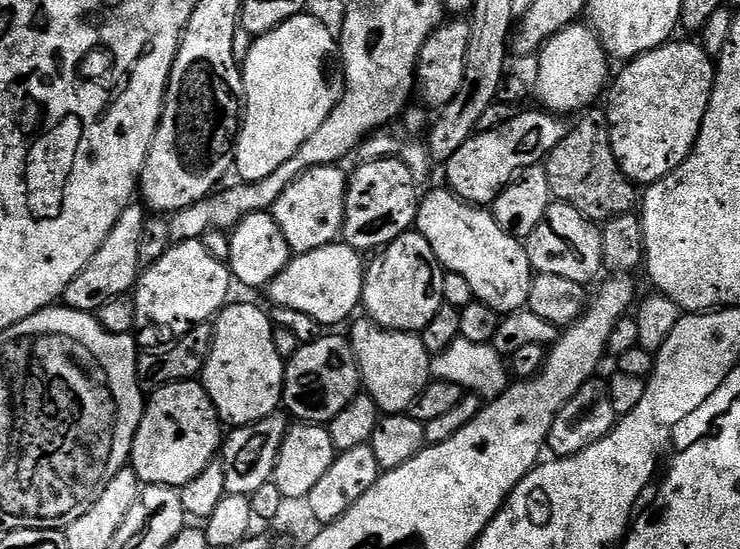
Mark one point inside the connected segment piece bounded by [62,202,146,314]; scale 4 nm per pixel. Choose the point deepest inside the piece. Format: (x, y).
(114, 271)

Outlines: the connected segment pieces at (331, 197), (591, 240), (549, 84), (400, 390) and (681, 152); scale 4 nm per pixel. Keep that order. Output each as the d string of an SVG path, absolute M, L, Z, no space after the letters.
M327 164L306 170L298 179L290 182L286 190L282 190L278 202L270 209L293 253L318 250L341 239L349 177L349 173L342 169L335 164Z
M549 204L542 222L538 222L534 234L528 236L526 247L532 271L536 274L558 274L558 278L570 278L570 282L588 286L596 275L601 275L604 267L602 234L597 221L589 220L569 204Z
M584 22L572 24L551 36L540 49L538 59L540 65L536 68L534 92L535 95L536 92L540 95L540 100L544 103L541 105L553 114L583 113L599 101L596 99L599 98L600 91L602 96L610 80L610 57L601 46L599 38Z
M356 318L351 321L352 336L350 343L354 350L354 358L360 367L360 382L363 391L374 402L384 414L404 414L408 407L422 394L422 390L433 379L432 356L426 350L423 339L414 332L392 332L389 328L377 328L373 320L367 318Z
M669 42L627 61L607 93L608 133L614 158L628 179L640 186L662 179L690 155L710 106L716 81L713 57L699 43L676 43Z

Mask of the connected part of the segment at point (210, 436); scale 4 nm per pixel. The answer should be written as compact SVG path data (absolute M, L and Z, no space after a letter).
M199 379L175 380L172 384L164 384L155 389L147 397L144 406L144 417L138 426L138 434L132 443L130 466L138 474L141 485L161 484L167 488L181 489L185 484L198 478L210 461L217 459L222 448L222 421L216 412L210 394L206 394L203 383Z

